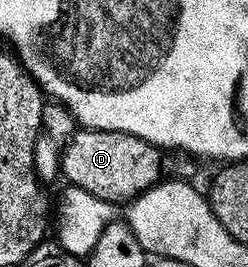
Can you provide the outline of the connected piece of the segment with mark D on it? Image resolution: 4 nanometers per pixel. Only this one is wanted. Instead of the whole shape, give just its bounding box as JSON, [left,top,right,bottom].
[61,128,162,201]

